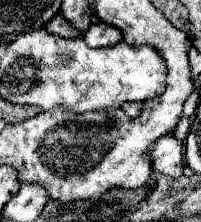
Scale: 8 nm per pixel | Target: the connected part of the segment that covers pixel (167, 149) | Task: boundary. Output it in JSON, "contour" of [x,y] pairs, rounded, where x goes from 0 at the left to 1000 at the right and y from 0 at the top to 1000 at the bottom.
{"contour":[[[861,604],[801,613],[761,658],[751,658],[751,721],[761,721],[761,766],[871,793],[891,802],[920,757],[910,721],[910,640],[881,631]]]}

